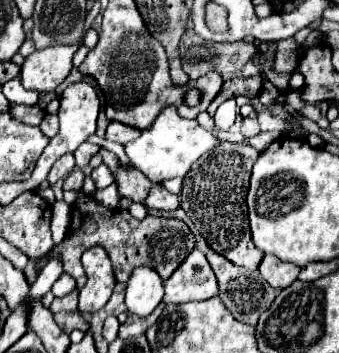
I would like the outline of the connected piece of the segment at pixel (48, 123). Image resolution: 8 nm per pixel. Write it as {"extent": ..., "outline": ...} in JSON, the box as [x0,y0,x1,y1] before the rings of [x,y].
{"extent":[40,114,58,138],"outline":[[[46,114],[44,122],[40,124],[40,130],[48,136],[48,138],[54,138],[58,134],[58,116],[52,116],[52,114]]]}

